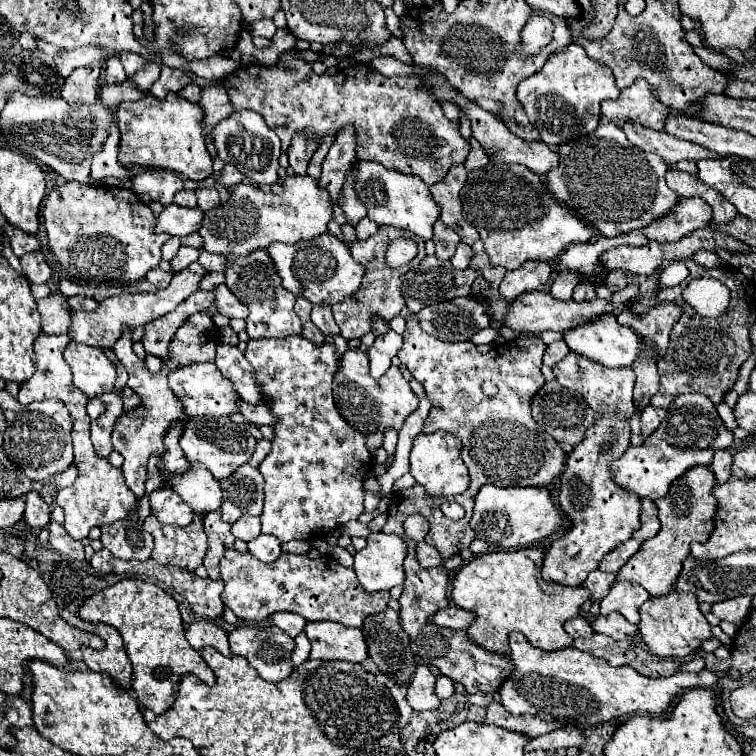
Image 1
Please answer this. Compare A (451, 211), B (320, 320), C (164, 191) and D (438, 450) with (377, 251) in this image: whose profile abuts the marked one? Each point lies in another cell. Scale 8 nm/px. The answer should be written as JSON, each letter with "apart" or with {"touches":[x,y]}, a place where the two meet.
{"A":"apart","B":{"touches":[335,320]},"C":"apart","D":"apart"}

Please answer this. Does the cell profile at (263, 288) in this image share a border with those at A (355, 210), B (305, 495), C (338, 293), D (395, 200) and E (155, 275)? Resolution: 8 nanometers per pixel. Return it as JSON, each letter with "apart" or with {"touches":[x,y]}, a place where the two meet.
{"A":"apart","B":{"touches":[275,338]},"C":{"touches":[279,275]},"D":"apart","E":"apart"}

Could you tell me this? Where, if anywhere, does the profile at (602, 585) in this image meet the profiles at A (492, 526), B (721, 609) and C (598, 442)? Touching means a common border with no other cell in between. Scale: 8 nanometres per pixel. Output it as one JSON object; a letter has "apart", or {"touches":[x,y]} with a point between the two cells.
{"A":"apart","B":"apart","C":{"touches":[589,573]}}

